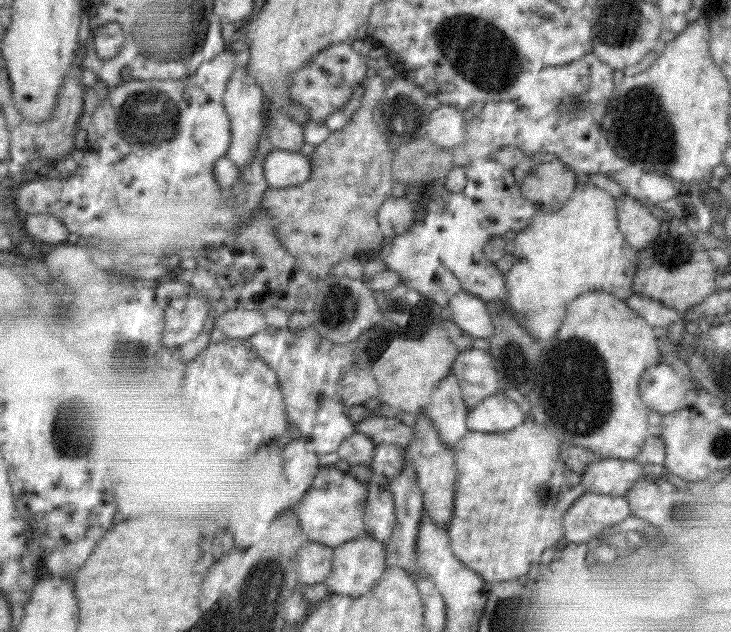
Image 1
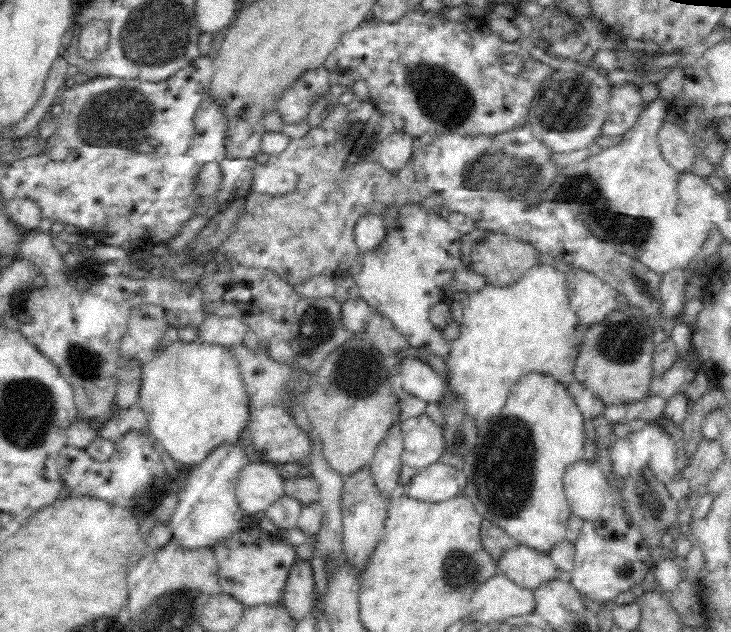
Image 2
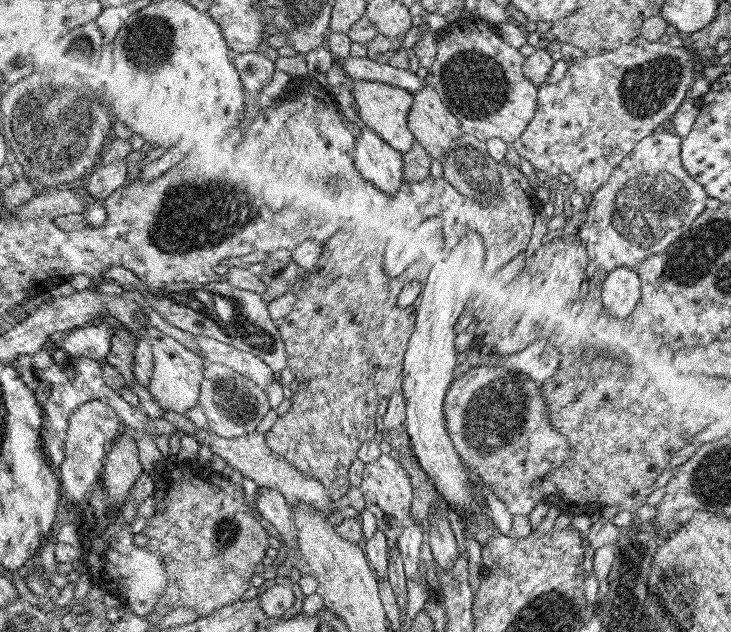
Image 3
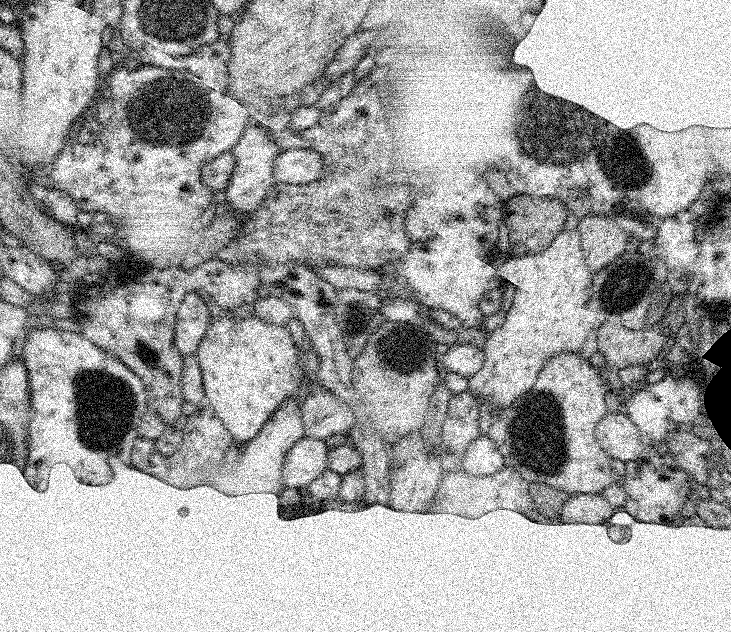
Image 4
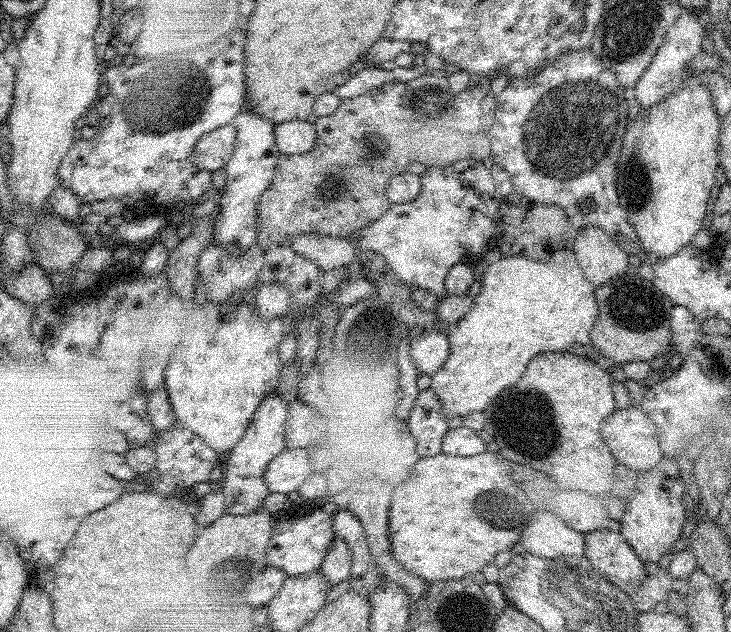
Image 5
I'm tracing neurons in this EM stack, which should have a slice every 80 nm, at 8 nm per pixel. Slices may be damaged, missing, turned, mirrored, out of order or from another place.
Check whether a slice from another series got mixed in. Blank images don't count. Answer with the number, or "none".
3

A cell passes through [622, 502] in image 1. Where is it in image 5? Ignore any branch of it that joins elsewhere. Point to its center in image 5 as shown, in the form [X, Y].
[552, 535]

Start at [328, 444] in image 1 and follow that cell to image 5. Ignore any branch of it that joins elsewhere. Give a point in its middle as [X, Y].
[287, 471]

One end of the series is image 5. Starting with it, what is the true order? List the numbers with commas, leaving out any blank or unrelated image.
5, 4, 2, 1

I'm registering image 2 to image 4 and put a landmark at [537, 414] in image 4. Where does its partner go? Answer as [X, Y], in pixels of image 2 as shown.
[504, 445]

